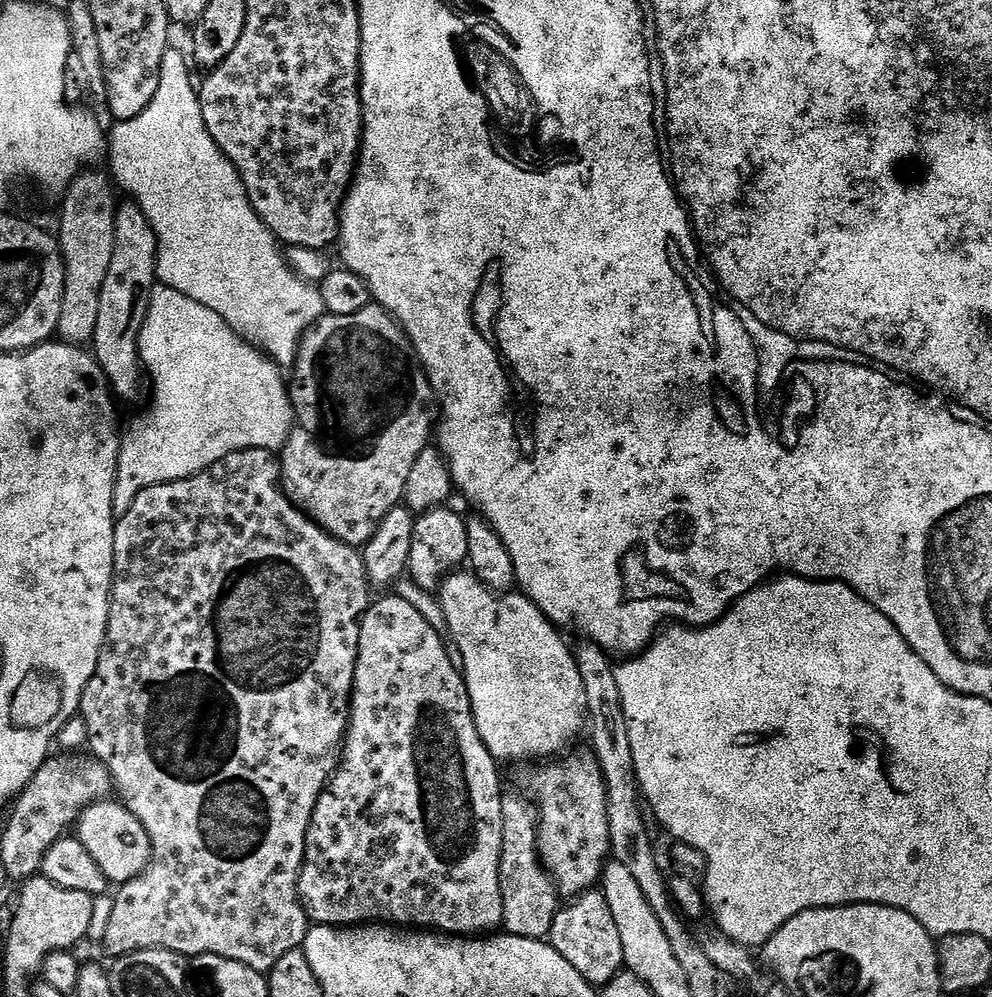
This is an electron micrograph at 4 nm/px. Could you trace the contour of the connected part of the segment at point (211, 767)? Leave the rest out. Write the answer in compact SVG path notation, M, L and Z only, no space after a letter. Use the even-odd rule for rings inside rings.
M247 448L241 452L226 454L217 464L211 464L206 470L194 474L190 478L182 478L174 482L166 482L158 486L150 486L138 494L130 502L130 510L118 517L114 530L114 574L112 575L112 597L110 598L110 610L108 611L108 629L104 645L98 658L98 666L94 670L94 678L86 682L86 690L82 694L80 703L79 719L86 722L88 731L87 747L91 755L101 760L110 770L115 795L119 803L146 826L146 834L152 843L152 853L148 864L130 882L119 885L115 893L113 909L110 915L110 924L106 929L106 936L102 948L109 952L109 957L125 956L138 950L147 948L165 948L176 952L181 958L199 958L202 956L221 956L230 958L234 962L242 962L254 970L262 973L272 971L274 962L282 958L290 950L300 948L303 945L306 934L310 927L310 921L304 912L304 903L300 901L298 882L300 881L300 868L304 865L304 851L306 850L306 834L310 826L310 818L314 814L314 806L320 795L328 787L328 782L336 772L340 764L340 753L344 746L344 738L348 734L348 718L352 706L352 683L354 682L354 670L358 658L358 642L360 641L360 621L370 607L370 585L368 575L364 569L364 557L353 545L334 538L324 528L320 527L303 508L293 504L292 499L282 487L280 474L280 461L269 449Z

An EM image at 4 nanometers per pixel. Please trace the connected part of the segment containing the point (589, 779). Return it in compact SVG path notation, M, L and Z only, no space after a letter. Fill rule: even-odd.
M591 750L571 752L547 762L528 762L517 767L520 769L515 784L536 805L540 860L564 898L575 898L595 889L601 883L612 850L602 766L598 766L598 758Z

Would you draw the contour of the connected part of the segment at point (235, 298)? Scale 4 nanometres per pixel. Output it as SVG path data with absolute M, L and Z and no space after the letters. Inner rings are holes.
M176 46L169 47L168 53L162 58L162 74L158 82L158 90L154 93L154 98L150 98L150 106L146 106L146 110L142 110L142 114L138 114L134 118L122 120L111 125L113 127L112 132L110 128L106 136L106 161L108 160L109 164L107 167L110 169L113 181L121 189L124 187L132 195L129 197L140 207L142 214L146 214L148 221L152 223L152 229L156 235L157 281L163 287L173 288L182 294L186 294L186 298L194 298L194 302L202 302L202 306L206 306L206 310L214 310L214 314L218 314L218 318L225 320L236 333L243 336L246 343L251 344L254 348L259 348L273 364L284 370L291 369L295 365L296 355L300 349L300 341L303 340L305 332L321 316L325 315L326 309L322 302L322 294L315 283L302 279L288 265L288 257L280 241L265 226L262 218L258 218L258 214L246 194L246 186L242 182L240 171L230 162L230 158L226 158L226 154L222 154L222 150L216 145L214 138L210 138L210 130L206 130L206 122L202 118L200 93L197 85L195 83L192 85L193 69L190 67L189 57L185 53L184 56L176 49Z

